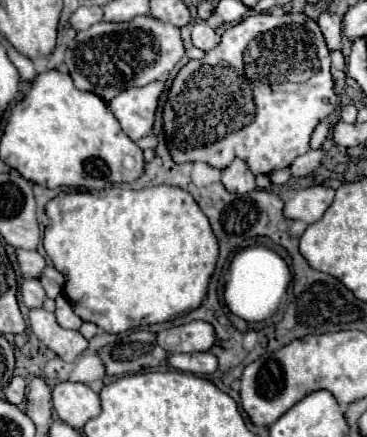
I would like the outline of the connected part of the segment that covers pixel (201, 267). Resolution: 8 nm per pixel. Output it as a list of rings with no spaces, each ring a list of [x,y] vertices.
[[[155,186],[143,190],[105,188],[99,192],[61,192],[47,202],[45,212],[49,218],[45,252],[65,276],[65,296],[85,322],[93,322],[109,334],[119,334],[141,326],[143,320],[153,324],[187,314],[199,308],[207,296],[219,246],[209,220],[187,190]]]

